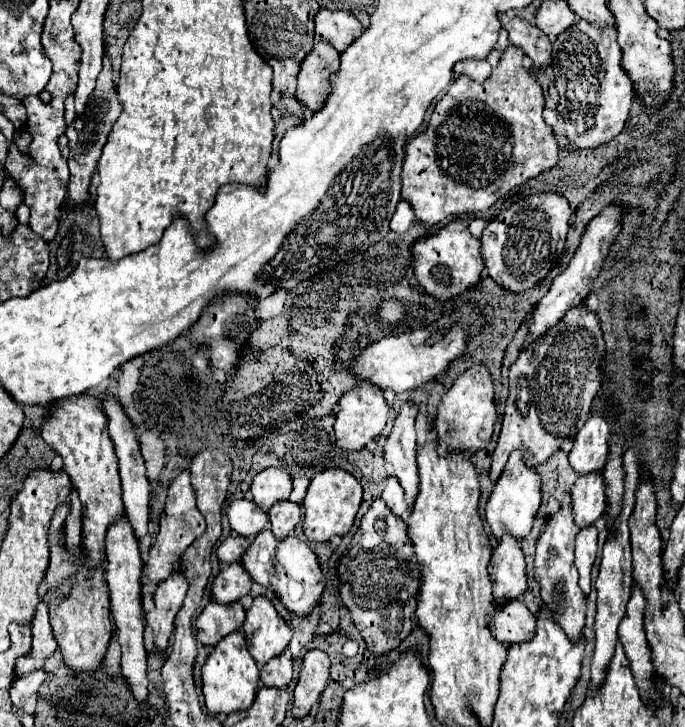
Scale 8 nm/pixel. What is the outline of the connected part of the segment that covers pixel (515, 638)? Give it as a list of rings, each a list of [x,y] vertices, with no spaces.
[[[518,599],[504,603],[494,601],[494,613],[490,625],[492,625],[490,631],[502,645],[512,645],[512,643],[530,641],[534,637],[536,619],[528,611],[528,607]]]

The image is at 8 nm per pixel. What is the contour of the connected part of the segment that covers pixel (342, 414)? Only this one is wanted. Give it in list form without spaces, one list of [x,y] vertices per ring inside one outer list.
[[[362,383],[350,391],[346,391],[340,397],[340,411],[336,415],[334,423],[334,435],[336,435],[336,445],[340,449],[362,449],[370,439],[378,437],[382,429],[386,427],[388,421],[388,405],[382,397],[382,389],[372,385],[372,383]]]

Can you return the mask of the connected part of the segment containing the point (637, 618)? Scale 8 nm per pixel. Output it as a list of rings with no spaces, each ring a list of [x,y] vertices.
[[[634,587],[634,593],[628,601],[628,609],[626,615],[620,623],[618,635],[620,641],[626,649],[626,655],[630,659],[630,667],[632,673],[636,677],[636,685],[640,685],[640,693],[646,697],[646,701],[660,701],[660,695],[654,691],[652,687],[652,655],[650,655],[650,647],[642,629],[642,617],[644,617],[644,595],[640,593],[640,589]]]

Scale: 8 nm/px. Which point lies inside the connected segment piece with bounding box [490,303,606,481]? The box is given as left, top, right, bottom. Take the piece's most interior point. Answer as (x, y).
(552, 384)

